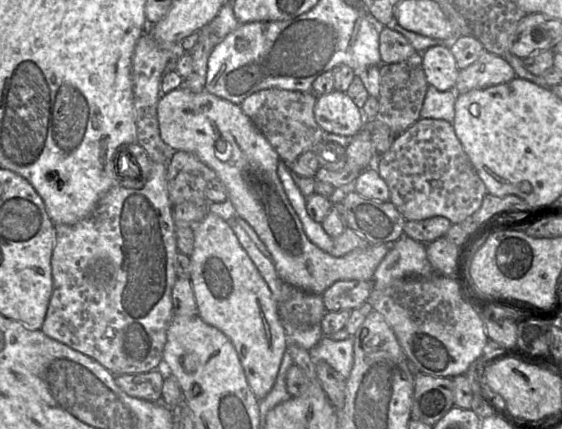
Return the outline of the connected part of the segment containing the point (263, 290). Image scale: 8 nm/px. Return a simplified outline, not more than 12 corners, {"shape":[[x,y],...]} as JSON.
{"shape":[[229,221],[194,225],[198,316],[230,339],[251,391],[287,350],[278,305]]}

